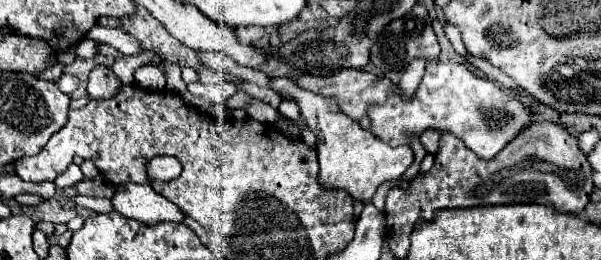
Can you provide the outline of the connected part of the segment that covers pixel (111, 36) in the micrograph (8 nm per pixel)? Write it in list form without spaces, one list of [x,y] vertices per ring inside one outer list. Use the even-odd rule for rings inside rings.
[[[95,26],[89,30],[87,34],[91,40],[95,42],[103,42],[113,46],[115,50],[119,50],[121,54],[141,54],[143,46],[129,34],[123,32],[121,28],[105,28],[105,26]]]

